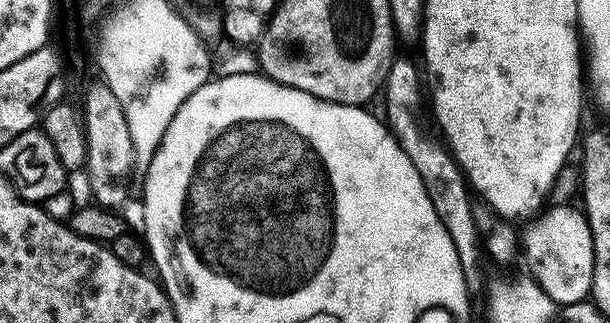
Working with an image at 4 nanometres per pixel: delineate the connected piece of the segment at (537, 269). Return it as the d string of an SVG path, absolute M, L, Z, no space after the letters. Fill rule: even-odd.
M554 207L547 219L539 218L532 227L524 231L524 251L526 263L530 266L533 282L542 287L544 293L557 305L581 303L591 294L594 285L594 238L590 222L581 210L573 211L570 207Z

